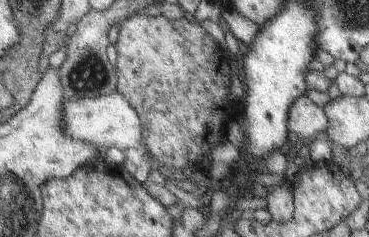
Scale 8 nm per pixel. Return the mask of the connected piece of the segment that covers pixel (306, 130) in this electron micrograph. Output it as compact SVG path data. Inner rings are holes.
M307 96L294 100L287 115L286 127L301 141L322 137L327 128L327 117L323 109L316 106Z

